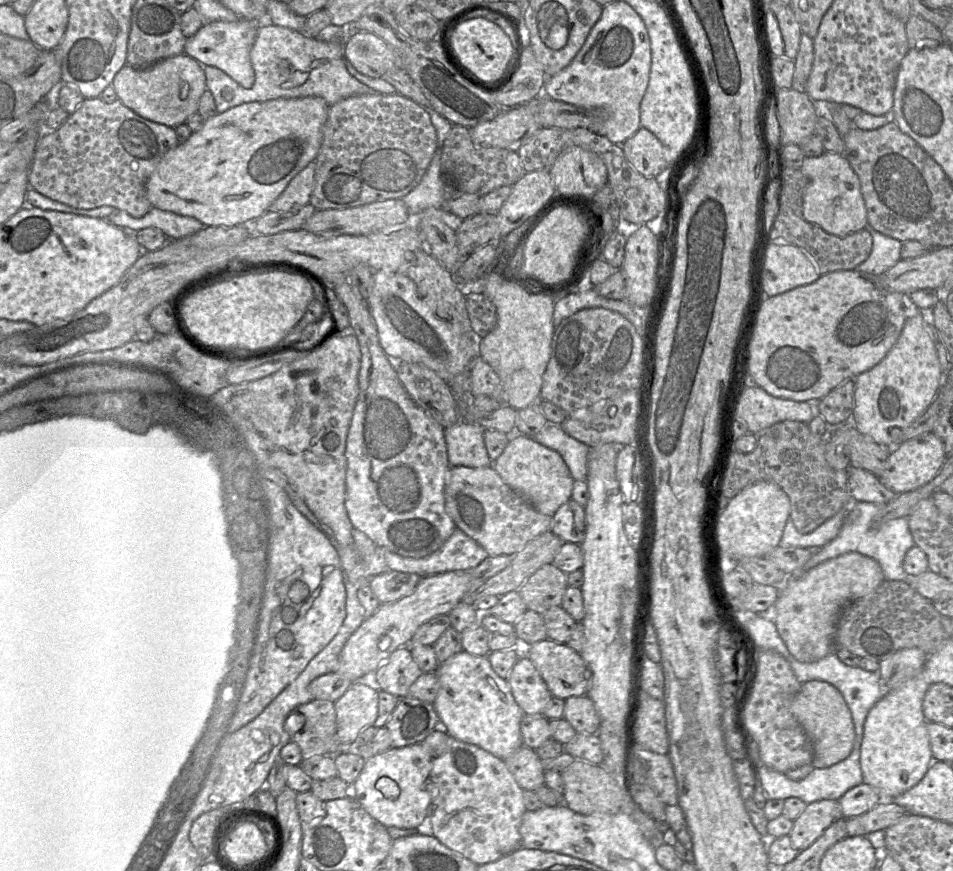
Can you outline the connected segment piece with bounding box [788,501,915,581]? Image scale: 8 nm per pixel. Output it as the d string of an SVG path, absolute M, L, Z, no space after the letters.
M853 501L849 513L838 535L821 549L813 553L807 563L788 576L802 576L818 564L848 552L858 552L876 560L883 572L885 580L909 581L909 576L903 569L903 560L915 543L909 528L908 518L900 517L889 520L879 528L874 528L874 519L881 510L880 505L871 502Z

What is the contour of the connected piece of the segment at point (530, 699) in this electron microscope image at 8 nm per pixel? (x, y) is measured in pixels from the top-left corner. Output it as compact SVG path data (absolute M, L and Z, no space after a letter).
M521 653L511 669L507 682L514 700L524 714L542 715L552 695L532 662L524 653Z

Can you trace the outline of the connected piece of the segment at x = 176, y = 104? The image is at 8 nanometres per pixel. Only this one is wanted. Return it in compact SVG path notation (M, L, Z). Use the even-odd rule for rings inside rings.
M185 53L137 69L127 63L115 74L111 85L118 99L141 117L175 128L198 112L200 98L207 89L204 66Z

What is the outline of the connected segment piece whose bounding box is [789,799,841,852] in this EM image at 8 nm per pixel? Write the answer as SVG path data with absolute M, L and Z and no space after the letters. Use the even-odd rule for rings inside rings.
M822 799L807 804L793 821L789 835L792 846L799 852L807 849L840 816L839 800Z

